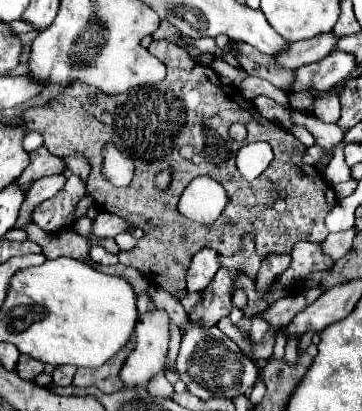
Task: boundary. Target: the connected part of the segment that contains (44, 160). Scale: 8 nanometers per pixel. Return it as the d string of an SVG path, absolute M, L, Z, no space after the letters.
M40 146L38 150L30 152L30 164L24 170L24 174L20 174L20 178L16 180L16 184L20 186L20 190L28 192L28 184L34 184L36 180L40 180L44 176L60 174L62 170L64 170L62 158L50 154L44 146Z

